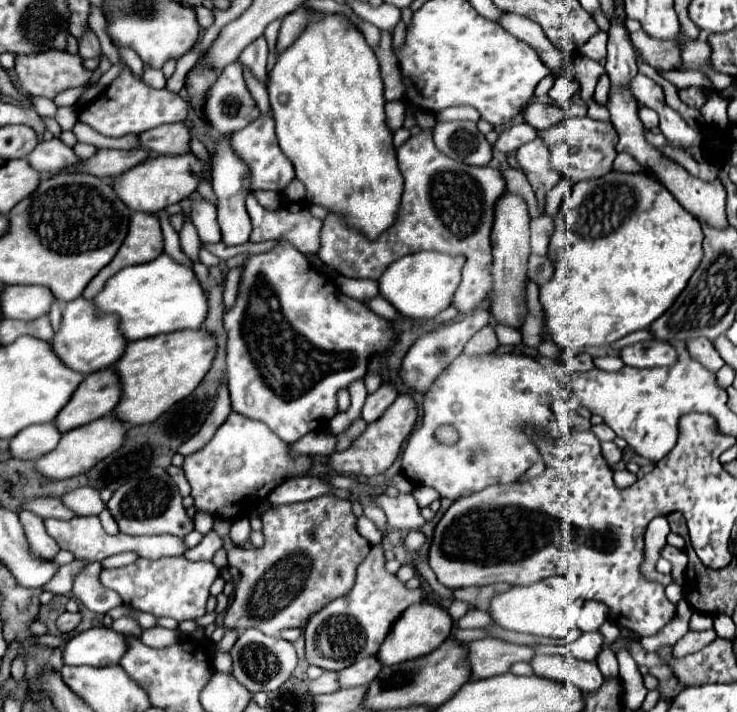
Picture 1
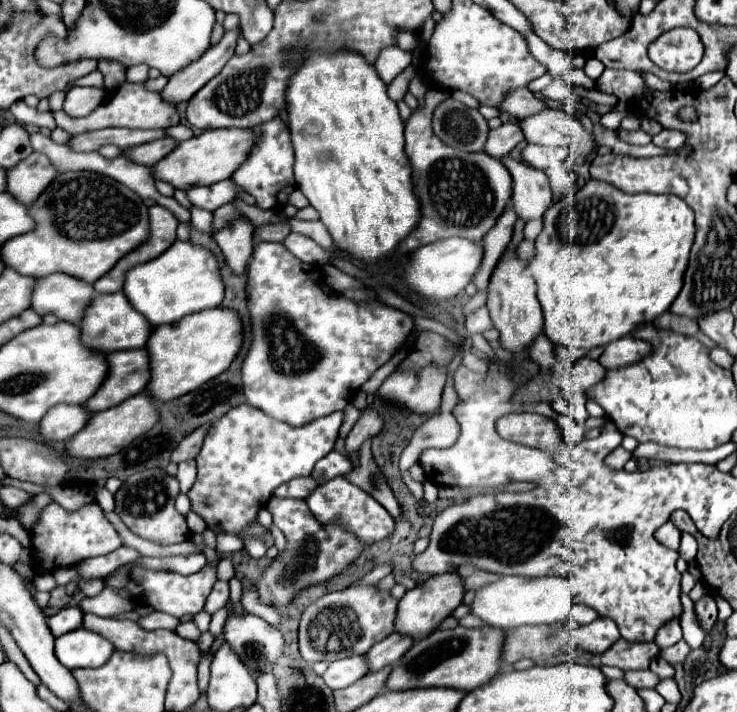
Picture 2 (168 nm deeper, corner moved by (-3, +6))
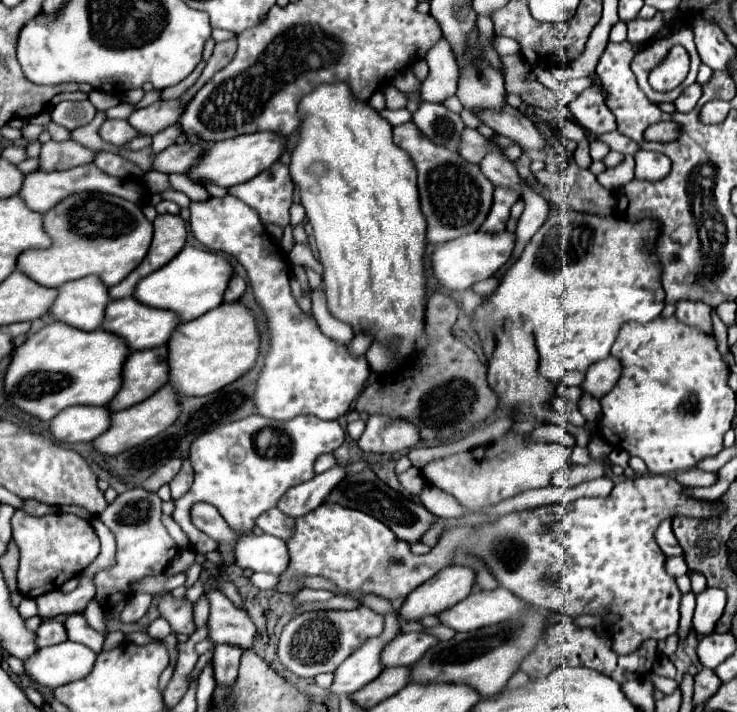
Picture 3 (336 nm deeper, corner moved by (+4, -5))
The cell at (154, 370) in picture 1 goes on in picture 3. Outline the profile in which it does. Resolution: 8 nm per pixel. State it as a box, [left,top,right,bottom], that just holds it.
[169,302,259,396]

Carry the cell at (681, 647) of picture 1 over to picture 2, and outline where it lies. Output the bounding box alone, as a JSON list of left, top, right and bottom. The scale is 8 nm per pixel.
[660,641,690,663]

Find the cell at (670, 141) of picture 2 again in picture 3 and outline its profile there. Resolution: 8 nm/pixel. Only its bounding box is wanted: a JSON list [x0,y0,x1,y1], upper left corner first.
[635,150,671,182]

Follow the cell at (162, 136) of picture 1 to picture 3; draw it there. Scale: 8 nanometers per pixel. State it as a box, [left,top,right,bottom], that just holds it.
[37,140,95,172]

